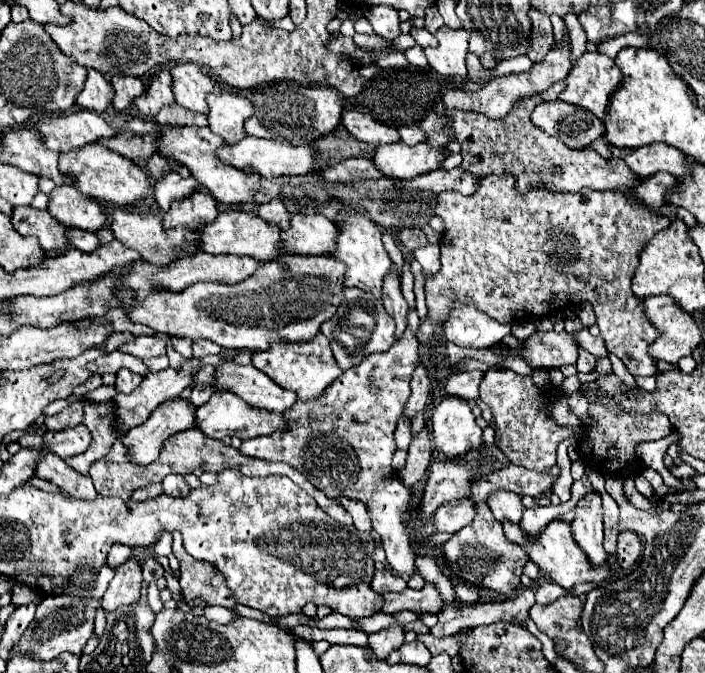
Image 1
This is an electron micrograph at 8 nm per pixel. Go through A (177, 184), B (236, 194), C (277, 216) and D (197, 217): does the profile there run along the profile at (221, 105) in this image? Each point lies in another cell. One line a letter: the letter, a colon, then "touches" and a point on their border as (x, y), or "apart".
A: apart
B: touches (217, 134)
C: apart
D: apart

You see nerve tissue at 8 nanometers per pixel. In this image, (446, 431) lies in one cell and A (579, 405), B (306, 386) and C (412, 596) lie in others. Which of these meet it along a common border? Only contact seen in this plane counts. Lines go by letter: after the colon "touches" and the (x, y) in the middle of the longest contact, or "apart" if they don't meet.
A: apart
B: apart
C: apart

